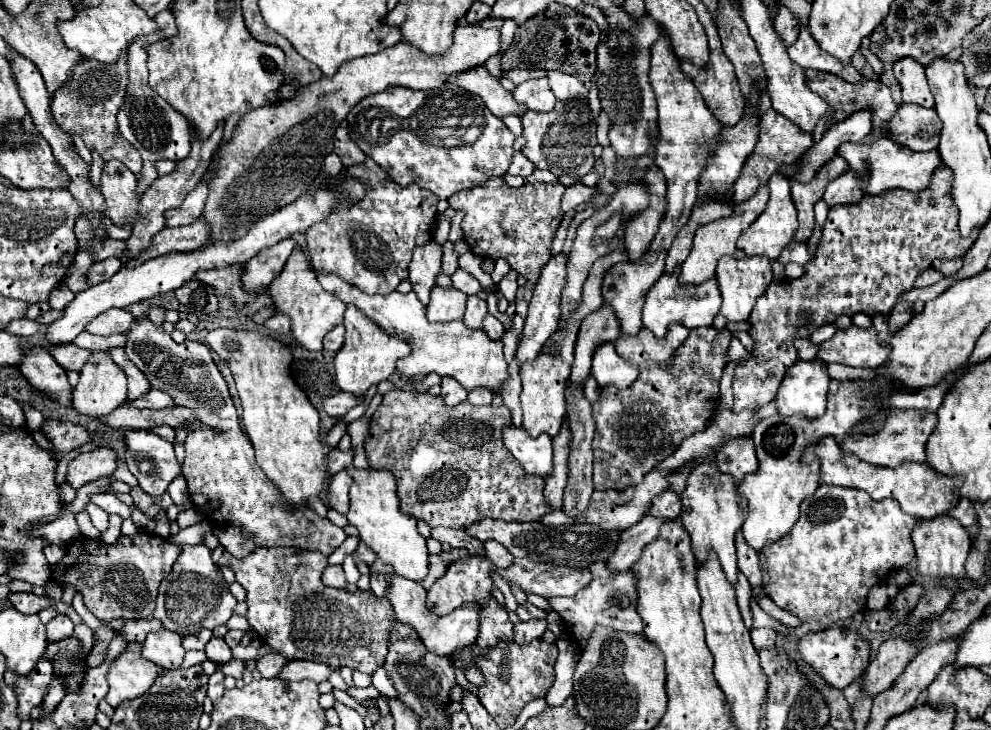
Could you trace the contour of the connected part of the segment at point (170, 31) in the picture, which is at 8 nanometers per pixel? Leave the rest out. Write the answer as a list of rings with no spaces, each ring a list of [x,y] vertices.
[[[171,9],[163,11],[161,15],[157,15],[157,17],[155,17],[155,23],[157,23],[157,27],[159,27],[159,31],[161,31],[163,37],[173,37],[173,35],[177,35],[177,27],[175,27],[175,19],[173,19]]]

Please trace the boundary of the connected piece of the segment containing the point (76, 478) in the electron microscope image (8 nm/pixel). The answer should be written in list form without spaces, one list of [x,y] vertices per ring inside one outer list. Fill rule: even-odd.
[[[109,445],[99,447],[91,453],[81,453],[69,461],[65,481],[73,489],[79,489],[91,481],[97,481],[101,477],[111,475],[115,465],[117,465],[115,461],[117,461],[117,451]]]

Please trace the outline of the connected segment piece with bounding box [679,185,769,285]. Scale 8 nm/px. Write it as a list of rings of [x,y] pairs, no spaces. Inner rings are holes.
[[[763,185],[757,189],[757,193],[753,197],[749,197],[747,201],[735,205],[735,211],[725,217],[725,219],[717,219],[717,221],[711,221],[707,225],[701,225],[695,233],[695,241],[693,241],[693,249],[689,253],[689,257],[683,261],[681,265],[681,275],[679,275],[679,281],[683,285],[699,285],[703,281],[707,281],[709,277],[715,275],[715,267],[717,267],[717,261],[723,257],[723,255],[739,255],[739,249],[735,245],[737,237],[757,219],[757,215],[761,215],[765,211],[765,205],[769,201],[769,187]]]

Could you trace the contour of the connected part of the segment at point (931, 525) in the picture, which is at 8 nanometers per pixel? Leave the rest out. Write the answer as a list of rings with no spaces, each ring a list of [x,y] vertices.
[[[939,515],[937,519],[929,519],[929,521],[921,519],[917,521],[911,539],[917,551],[919,573],[929,577],[963,577],[963,565],[971,549],[971,537],[957,519],[949,515]]]

